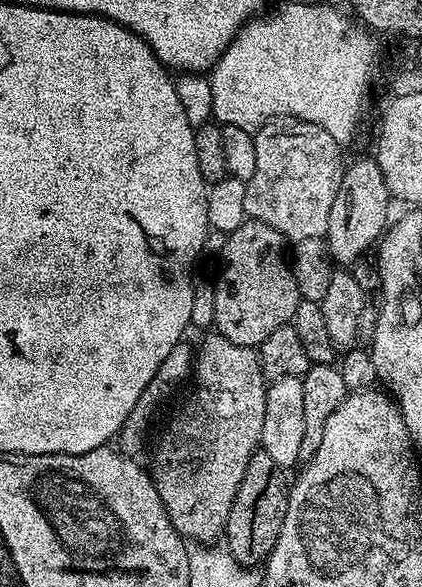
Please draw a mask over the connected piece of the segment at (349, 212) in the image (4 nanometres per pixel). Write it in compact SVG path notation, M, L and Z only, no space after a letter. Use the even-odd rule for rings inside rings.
M376 157L357 158L344 167L339 192L335 192L335 201L331 203L331 220L327 220L325 245L329 247L329 256L341 268L352 267L362 257L365 246L378 241L390 225L389 202L391 191L379 168Z

